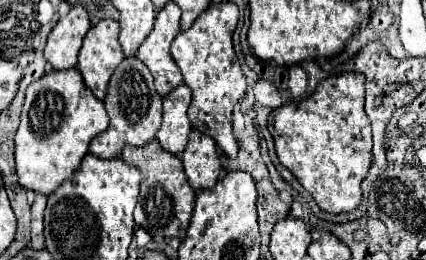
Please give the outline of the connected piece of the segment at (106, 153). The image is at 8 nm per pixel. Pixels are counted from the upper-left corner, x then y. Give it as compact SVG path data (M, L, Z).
M136 56L124 58L120 62L118 70L110 78L104 104L110 116L110 126L90 142L90 152L94 156L116 158L126 144L142 146L156 136L162 120L162 96L154 88L154 78L150 70Z

